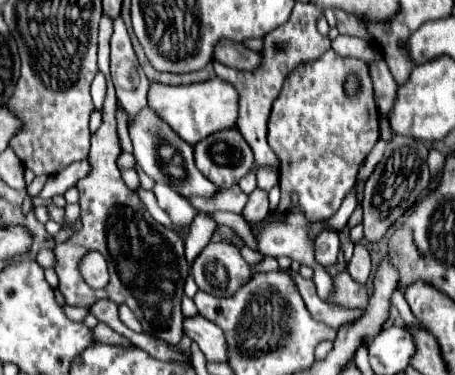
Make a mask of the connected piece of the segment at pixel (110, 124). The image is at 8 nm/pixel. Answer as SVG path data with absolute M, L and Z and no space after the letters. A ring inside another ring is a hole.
M102 17L100 41L98 41L98 67L106 75L108 85L102 109L102 125L96 131L96 135L92 135L92 147L90 147L92 173L76 183L76 189L80 193L82 229L78 231L78 235L54 247L56 255L54 271L60 277L58 289L68 305L90 307L98 299L112 299L116 305L128 305L142 323L146 333L156 335L170 345L178 345L178 341L184 335L182 327L184 317L180 311L180 299L184 293L184 281L190 271L184 257L184 237L156 223L150 217L140 197L126 187L116 167L116 157L122 153L122 147L116 133L116 117L114 117L116 95L108 71L110 37L112 37L112 21L108 21L108 17ZM88 251L100 251L108 261L110 283L104 289L94 291L92 287L88 287L88 283L82 279L78 271L78 261Z

